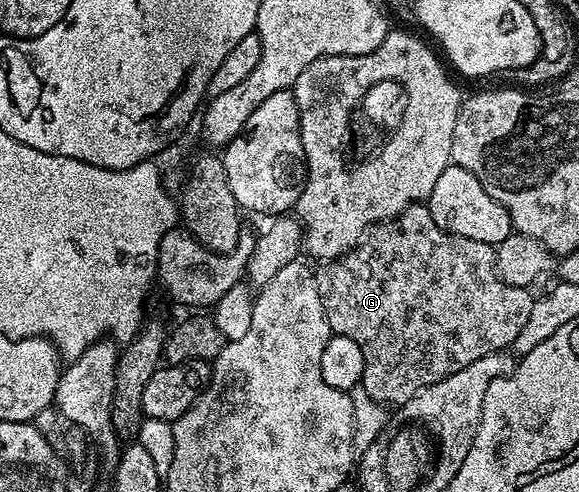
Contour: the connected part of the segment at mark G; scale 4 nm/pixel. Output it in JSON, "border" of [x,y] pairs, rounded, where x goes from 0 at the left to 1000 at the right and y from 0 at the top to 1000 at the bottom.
{"border":[[[736,417],[699,421],[680,445],[651,455],[613,508],[603,510],[589,526],[568,528],[558,543],[563,545],[558,547],[556,559],[553,551],[547,561],[549,593],[553,612],[560,620],[560,636],[570,671],[579,681],[608,685],[608,693],[615,693],[615,701],[622,701],[622,709],[629,717],[629,758],[622,785],[632,791],[651,819],[661,823],[698,821],[712,807],[718,807],[718,799],[725,799],[739,783],[758,778],[781,758],[794,758],[794,750],[801,750],[801,742],[815,742],[815,734],[829,734],[829,726],[843,726],[858,713],[886,707],[891,685],[898,685],[898,669],[905,669],[905,661],[912,661],[912,644],[919,644],[924,602],[910,585],[877,579],[862,563],[855,496],[815,490],[808,482],[794,482],[760,465],[760,457],[753,457],[753,449],[746,449],[746,433],[741,419]]]}

